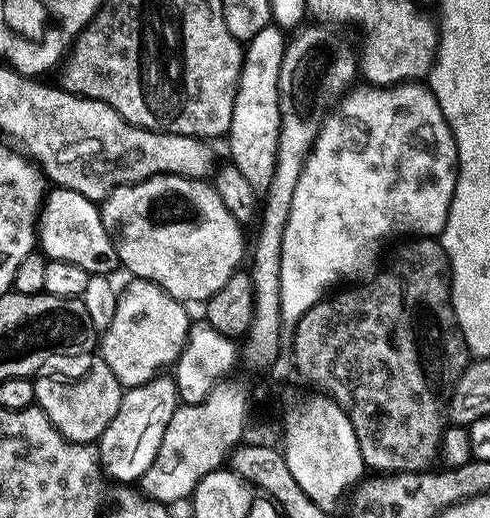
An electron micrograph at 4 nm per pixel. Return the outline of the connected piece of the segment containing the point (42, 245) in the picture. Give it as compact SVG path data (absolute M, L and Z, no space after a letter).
M53 187L43 197L38 209L38 219L34 224L34 233L39 251L48 260L74 262L74 266L82 266L82 270L97 276L108 276L118 268L116 247L102 222L97 201L74 190Z

